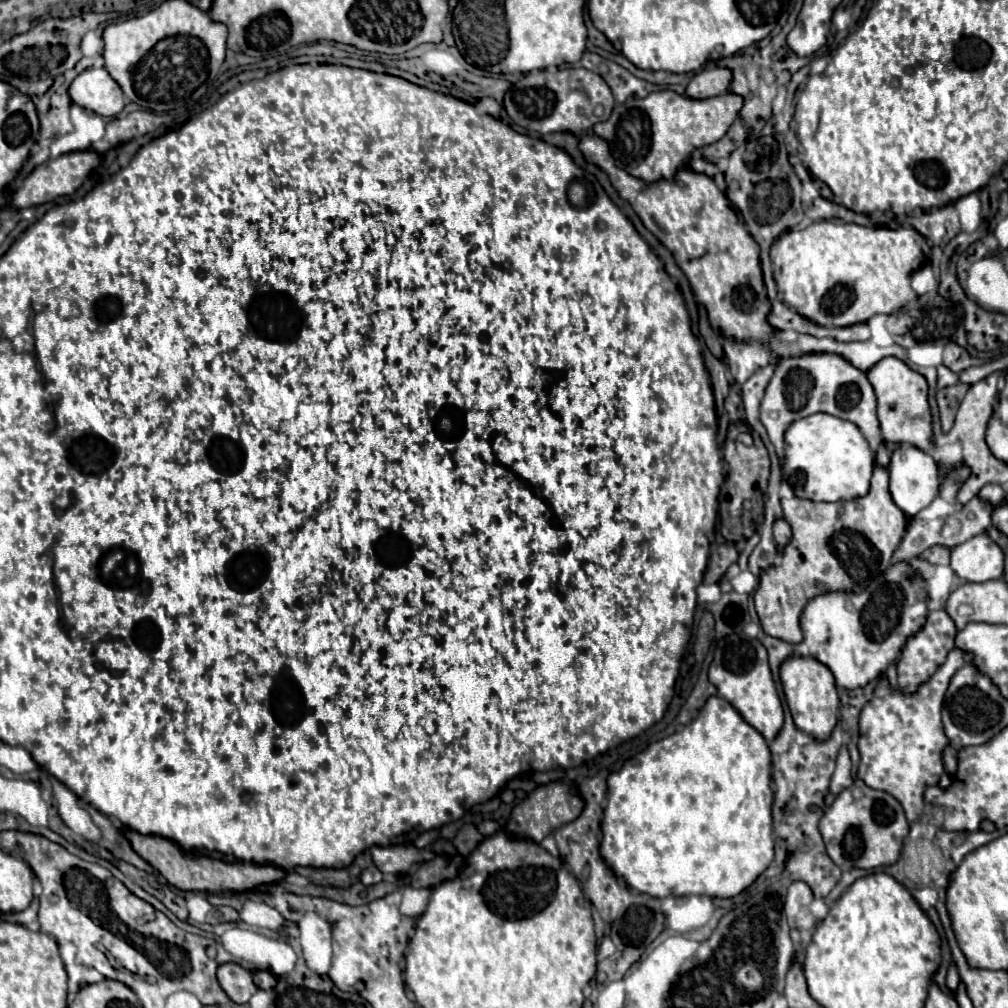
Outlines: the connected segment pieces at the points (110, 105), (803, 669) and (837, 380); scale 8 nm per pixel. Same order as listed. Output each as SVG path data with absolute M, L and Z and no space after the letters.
M86 69L70 85L72 103L102 117L116 117L124 109L124 93L106 69Z
M792 655L780 665L780 679L782 679L782 689L786 695L786 703L790 707L790 713L794 717L794 723L798 729L804 733L810 733L816 739L828 737L832 733L836 721L838 721L838 691L836 691L836 681L832 677L832 671L816 661L814 657L798 657Z
M806 353L798 357L782 357L776 363L774 377L766 387L760 411L760 421L766 427L776 451L784 451L784 431L792 421L818 411L852 421L854 425L858 425L866 439L882 439L880 423L876 417L876 395L866 373L856 369L850 361L836 353Z

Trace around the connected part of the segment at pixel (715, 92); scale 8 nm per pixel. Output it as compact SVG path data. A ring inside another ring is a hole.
M704 69L692 77L692 81L686 87L686 97L690 99L708 99L708 97L718 97L726 93L730 87L732 73L728 69Z

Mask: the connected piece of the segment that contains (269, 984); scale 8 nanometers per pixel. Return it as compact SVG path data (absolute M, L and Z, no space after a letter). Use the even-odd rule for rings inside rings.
M256 971L254 973L254 983L260 987L260 989L274 989L276 987L276 977L268 971Z

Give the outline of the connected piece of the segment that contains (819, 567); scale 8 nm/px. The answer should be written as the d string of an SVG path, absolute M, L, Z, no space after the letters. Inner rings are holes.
M876 465L870 483L870 491L864 497L848 499L848 501L836 501L836 503L816 503L806 499L782 499L784 519L792 527L792 541L782 551L782 565L770 567L762 571L760 575L760 587L754 595L754 605L760 617L760 623L764 631L772 637L784 639L792 645L802 643L804 633L800 627L800 615L810 599L830 593L830 591L850 591L850 593L862 593L868 587L868 569L870 569L870 581L884 573L890 567L892 553L900 545L908 519L906 515L894 505L890 493L888 493L888 469Z

